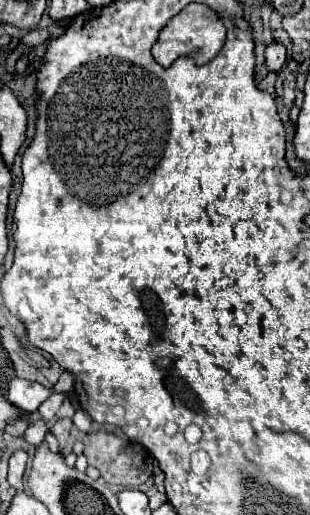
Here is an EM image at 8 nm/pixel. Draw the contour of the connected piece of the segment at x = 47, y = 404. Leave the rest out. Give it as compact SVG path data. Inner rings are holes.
M70 392L67 394L53 393L47 400L45 400L41 404L41 406L38 409L41 416L43 417L42 419L50 420L51 418L53 418L63 401L65 400L65 398L71 399L73 397L75 397L74 392Z

